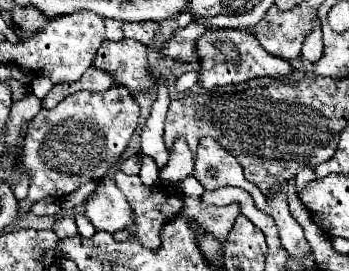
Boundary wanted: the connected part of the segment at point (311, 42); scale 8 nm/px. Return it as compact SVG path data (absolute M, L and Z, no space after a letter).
M315 19L313 31L307 35L305 43L303 43L303 59L307 59L309 63L315 63L315 59L321 59L323 55L323 41L321 41L321 25Z

